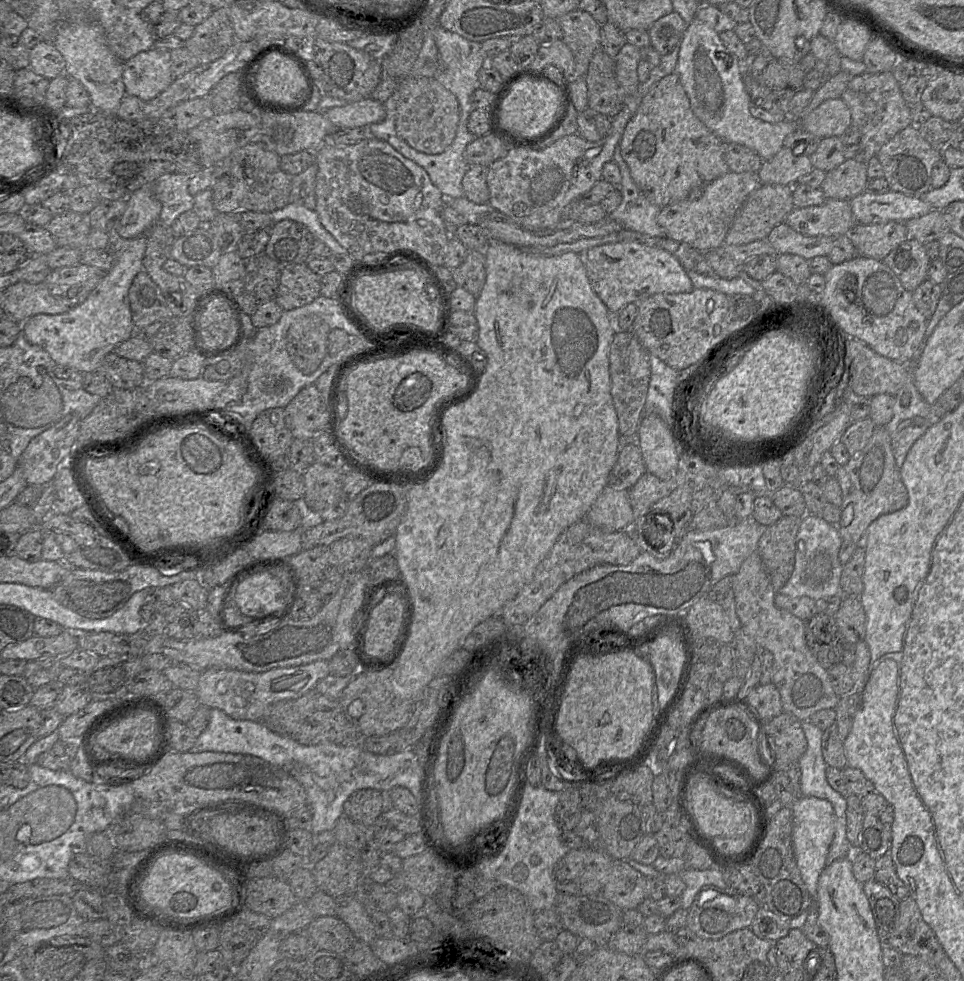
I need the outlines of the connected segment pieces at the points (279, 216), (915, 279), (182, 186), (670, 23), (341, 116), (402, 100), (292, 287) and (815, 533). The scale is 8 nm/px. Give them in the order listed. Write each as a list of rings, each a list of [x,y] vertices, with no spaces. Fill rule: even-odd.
[[[290,202],[281,209],[271,213],[272,224],[281,220],[293,220],[305,225],[315,240],[326,244],[332,253],[347,254],[337,240],[323,227],[316,210],[308,209],[304,203]]]
[[[907,239],[882,260],[897,276],[902,286],[913,292],[928,279],[930,259],[924,244]]]
[[[171,174],[153,184],[153,191],[162,204],[160,222],[172,226],[183,213],[193,210],[194,196],[189,192],[189,179],[184,174]]]
[[[675,11],[659,18],[649,28],[648,33],[651,46],[661,55],[671,53],[681,42],[687,25],[682,17]]]
[[[369,97],[333,107],[324,114],[336,128],[357,128],[382,122],[386,117],[386,110],[383,103]]]
[[[409,75],[399,84],[396,132],[413,149],[425,154],[444,152],[456,137],[459,116],[456,96],[436,78]]]
[[[306,263],[280,271],[280,282],[274,300],[283,311],[310,304],[320,295],[321,277]]]
[[[806,513],[801,518],[796,536],[793,572],[778,593],[789,597],[807,596],[814,600],[842,594],[840,578],[843,564],[839,560],[841,544],[842,538],[836,525],[828,523],[821,516]]]

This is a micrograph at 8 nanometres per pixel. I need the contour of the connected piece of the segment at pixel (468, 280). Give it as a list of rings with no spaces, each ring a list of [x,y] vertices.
[[[469,251],[465,261],[453,269],[453,279],[458,287],[462,287],[474,296],[477,296],[486,280],[484,251]]]

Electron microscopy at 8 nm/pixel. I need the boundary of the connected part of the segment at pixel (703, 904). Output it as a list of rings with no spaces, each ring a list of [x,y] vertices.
[[[727,886],[724,889],[704,889],[704,893],[698,893],[693,903],[687,910],[686,928],[702,940],[715,940],[743,928],[749,928],[757,913],[759,904],[752,898],[738,893],[737,890]]]

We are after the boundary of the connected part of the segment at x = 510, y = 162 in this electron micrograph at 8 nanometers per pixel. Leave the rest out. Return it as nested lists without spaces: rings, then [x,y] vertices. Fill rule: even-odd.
[[[637,91],[627,96],[622,110],[613,117],[609,133],[598,142],[589,142],[576,133],[538,151],[508,148],[503,157],[489,166],[490,206],[527,230],[546,230],[556,226],[566,205],[587,193],[602,179],[603,167],[613,161],[626,125],[636,114],[642,98]]]

